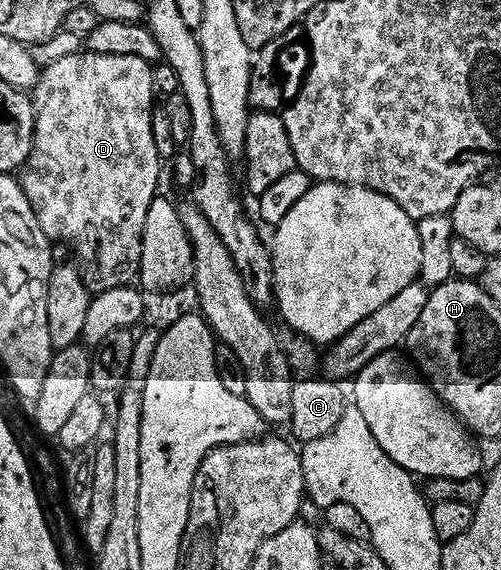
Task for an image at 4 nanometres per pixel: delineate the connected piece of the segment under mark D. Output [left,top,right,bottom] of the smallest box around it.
[21,53,161,293]

